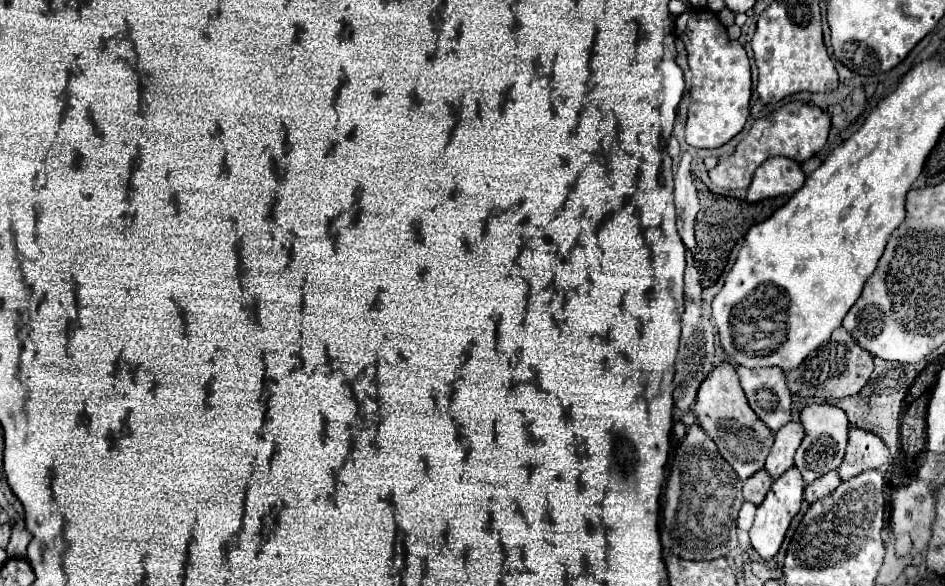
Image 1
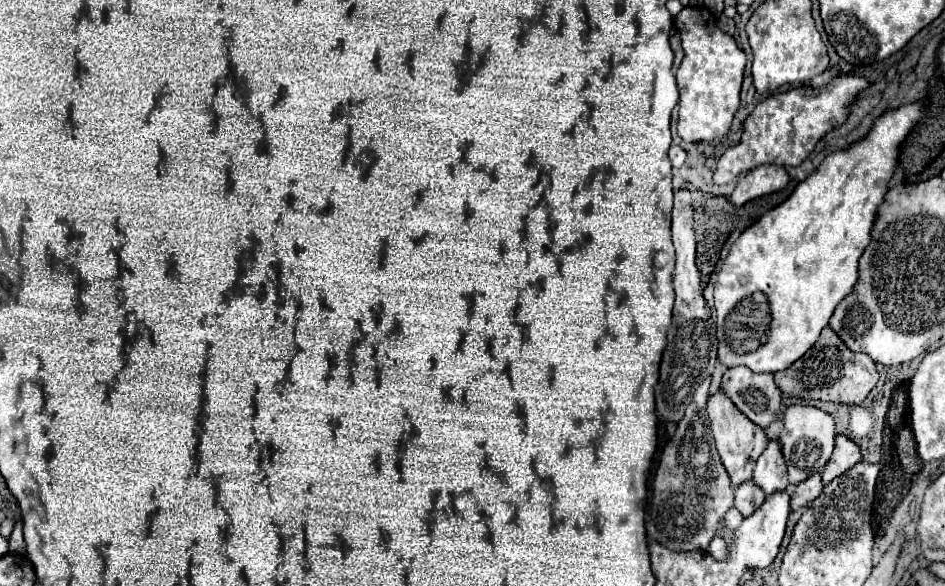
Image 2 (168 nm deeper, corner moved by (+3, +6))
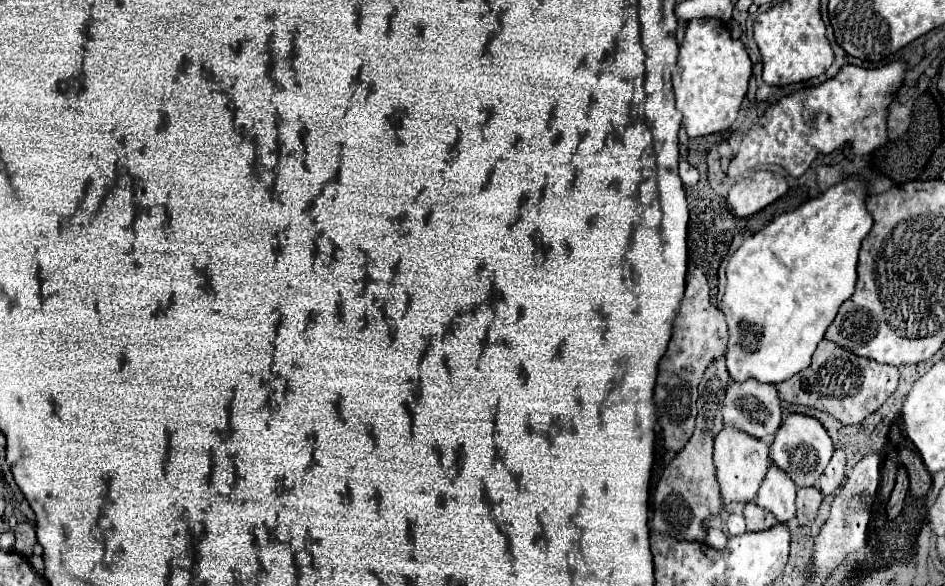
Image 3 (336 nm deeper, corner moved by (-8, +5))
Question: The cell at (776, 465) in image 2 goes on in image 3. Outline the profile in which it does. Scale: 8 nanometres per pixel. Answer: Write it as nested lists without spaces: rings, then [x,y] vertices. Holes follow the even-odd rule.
[[[771,465],[757,493],[757,505],[775,513],[777,521],[787,523],[795,515],[795,481],[781,471],[777,465]]]

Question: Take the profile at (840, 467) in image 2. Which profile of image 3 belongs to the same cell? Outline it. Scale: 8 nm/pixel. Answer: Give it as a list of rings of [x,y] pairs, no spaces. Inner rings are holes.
[[[835,449],[831,463],[827,465],[827,469],[823,471],[823,475],[819,477],[819,489],[823,491],[823,495],[831,495],[847,477],[845,475],[845,467],[847,467],[847,457],[843,449]]]

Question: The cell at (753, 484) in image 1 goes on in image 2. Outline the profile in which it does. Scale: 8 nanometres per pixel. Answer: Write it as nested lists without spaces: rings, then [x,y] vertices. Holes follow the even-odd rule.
[[[744,482],[734,490],[734,508],[738,508],[744,518],[752,516],[760,504],[764,504],[764,500],[766,496],[760,488],[756,488],[754,482]]]

